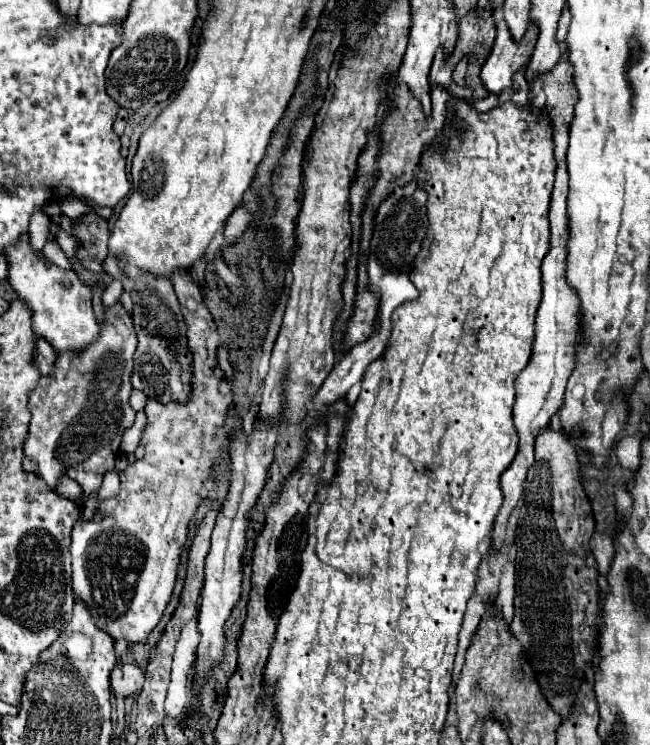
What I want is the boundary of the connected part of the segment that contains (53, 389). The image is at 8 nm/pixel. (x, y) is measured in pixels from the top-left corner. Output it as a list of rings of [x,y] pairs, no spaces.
[[[121,302],[103,308],[103,312],[105,320],[99,322],[99,338],[91,342],[79,358],[57,354],[55,370],[41,376],[27,402],[31,424],[25,440],[25,454],[37,460],[39,476],[49,488],[55,488],[59,478],[67,474],[79,482],[85,498],[101,486],[103,474],[115,466],[121,436],[135,420],[135,410],[129,404],[133,390],[133,352],[137,348],[133,322]]]

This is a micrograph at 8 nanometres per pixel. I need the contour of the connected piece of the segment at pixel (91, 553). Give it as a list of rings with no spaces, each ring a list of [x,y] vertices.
[[[177,270],[175,274],[171,274],[171,282],[187,324],[187,346],[191,346],[193,354],[191,398],[187,398],[185,404],[169,402],[167,406],[163,406],[163,402],[155,402],[153,398],[147,400],[147,424],[141,438],[141,444],[145,446],[145,456],[141,460],[135,460],[121,472],[121,492],[117,496],[101,500],[91,520],[79,518],[75,522],[71,542],[75,598],[87,604],[91,616],[101,630],[105,630],[113,638],[125,638],[129,642],[143,642],[161,620],[177,578],[179,554],[187,542],[189,520],[197,518],[197,510],[201,506],[201,498],[195,492],[211,478],[211,466],[219,464],[221,458],[227,458],[225,418],[233,396],[231,384],[217,364],[217,324],[203,304],[201,288],[193,282],[189,270]]]

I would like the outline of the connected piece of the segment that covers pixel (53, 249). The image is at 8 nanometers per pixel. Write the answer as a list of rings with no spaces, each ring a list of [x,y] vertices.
[[[49,242],[49,244],[45,244],[45,248],[41,250],[41,254],[43,254],[47,260],[55,262],[57,266],[61,266],[61,268],[71,268],[71,266],[69,266],[67,256],[63,254],[63,250],[59,248],[59,244],[57,244],[57,242]]]

